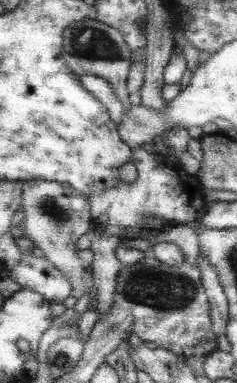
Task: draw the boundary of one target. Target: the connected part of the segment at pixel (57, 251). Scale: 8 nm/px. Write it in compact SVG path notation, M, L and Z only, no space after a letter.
M29 180L23 182L23 210L25 210L25 218L21 226L27 232L25 236L35 242L41 256L51 260L55 268L59 268L71 278L75 290L73 298L75 300L83 298L83 294L87 292L85 288L87 284L83 280L85 264L77 256L77 240L83 234L89 234L89 230L95 224L91 212L91 198L77 194L71 186L63 186L61 182L55 180Z

